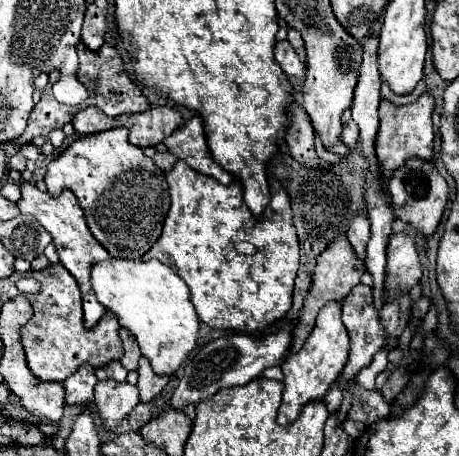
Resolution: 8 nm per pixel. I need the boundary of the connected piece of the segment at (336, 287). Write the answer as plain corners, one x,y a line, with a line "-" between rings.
346,235
342,237
336,237
328,247
326,251
320,253
318,257
318,265
314,269
314,275
312,275
312,285
310,285
310,291
308,291
308,297
306,297
306,303
304,303
304,309
300,311
300,317
298,317
298,325
294,329
294,341
292,341
292,347
288,353
296,353
304,341
308,339
310,331
314,329
314,323
316,323
316,315
320,313
320,309
328,303
328,301
340,301
344,299
354,285
360,283
360,277
362,273
366,271
364,267
364,261
356,257
352,245
348,243

